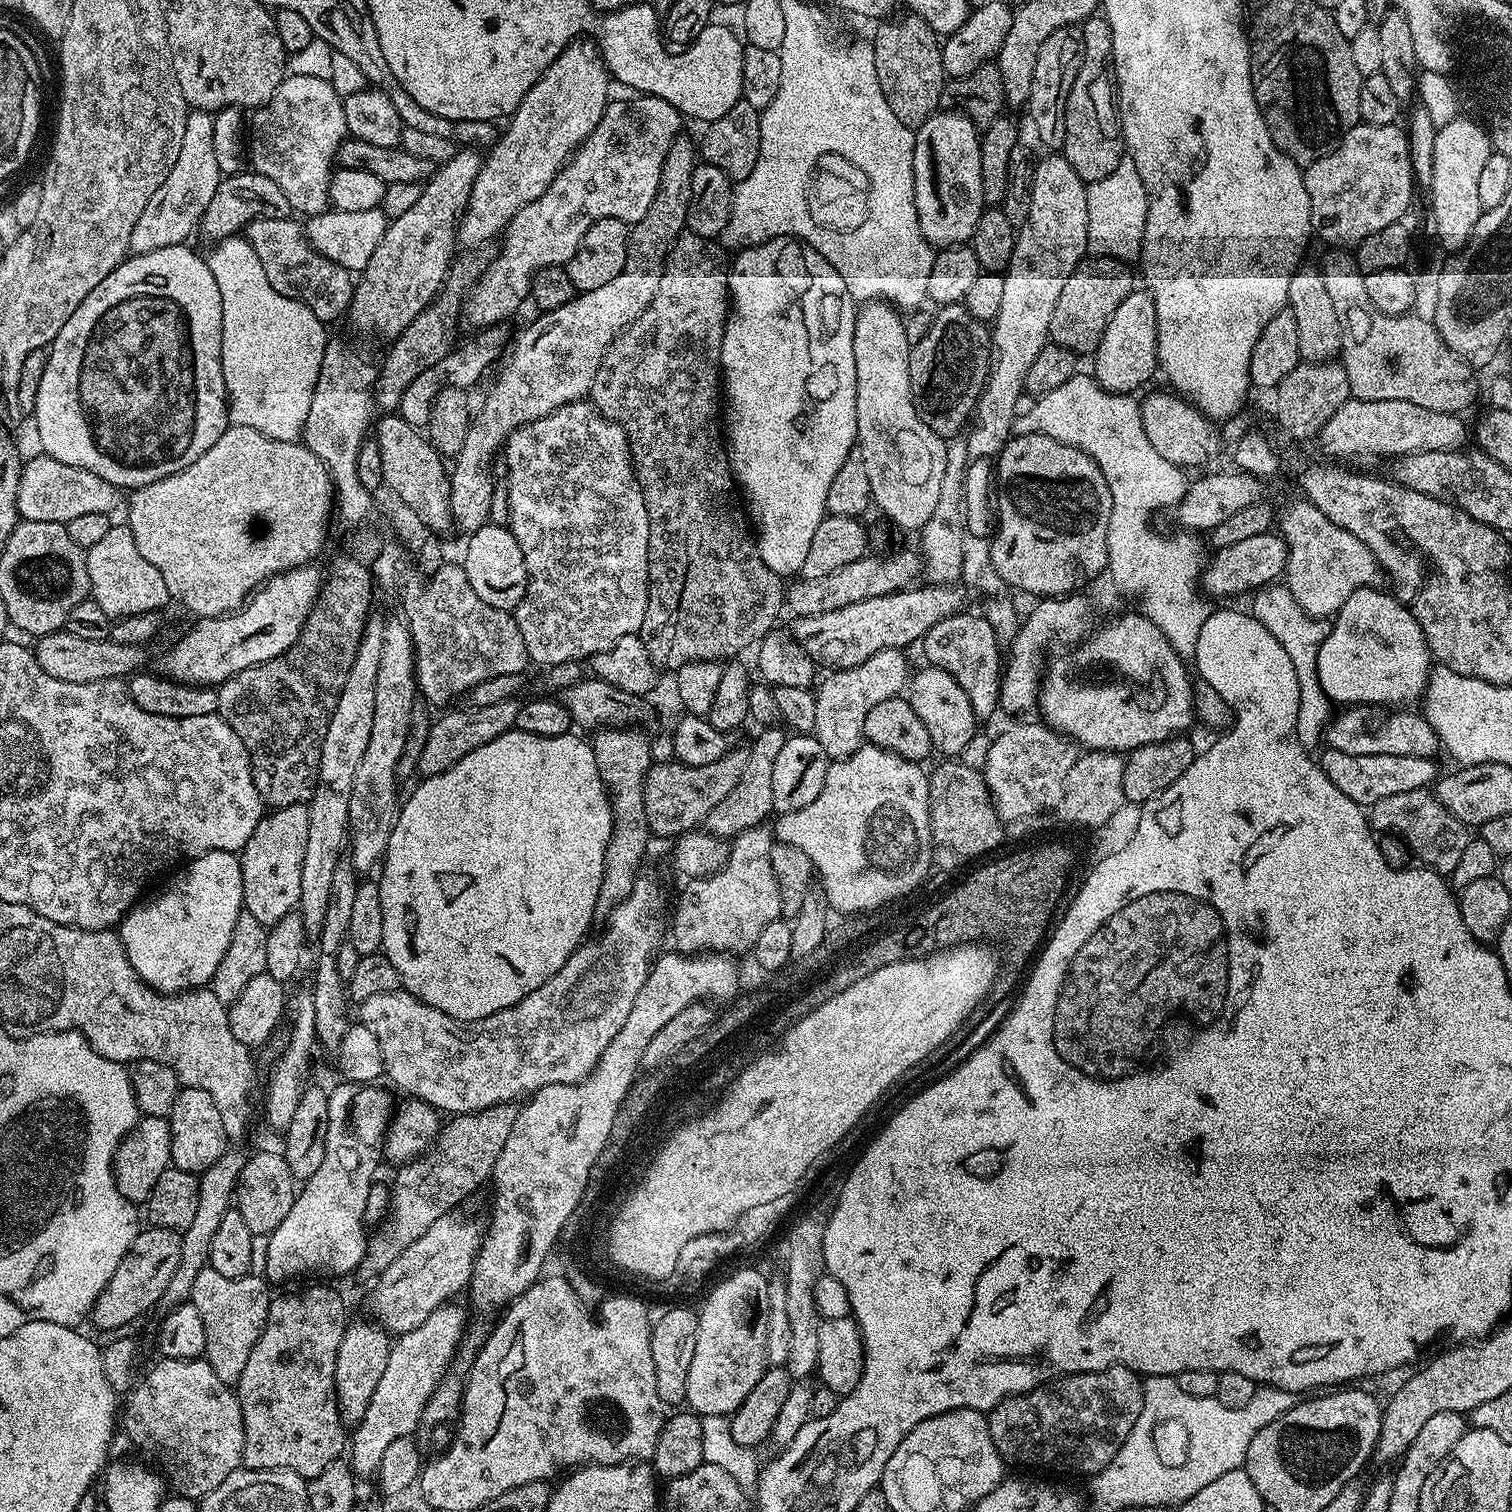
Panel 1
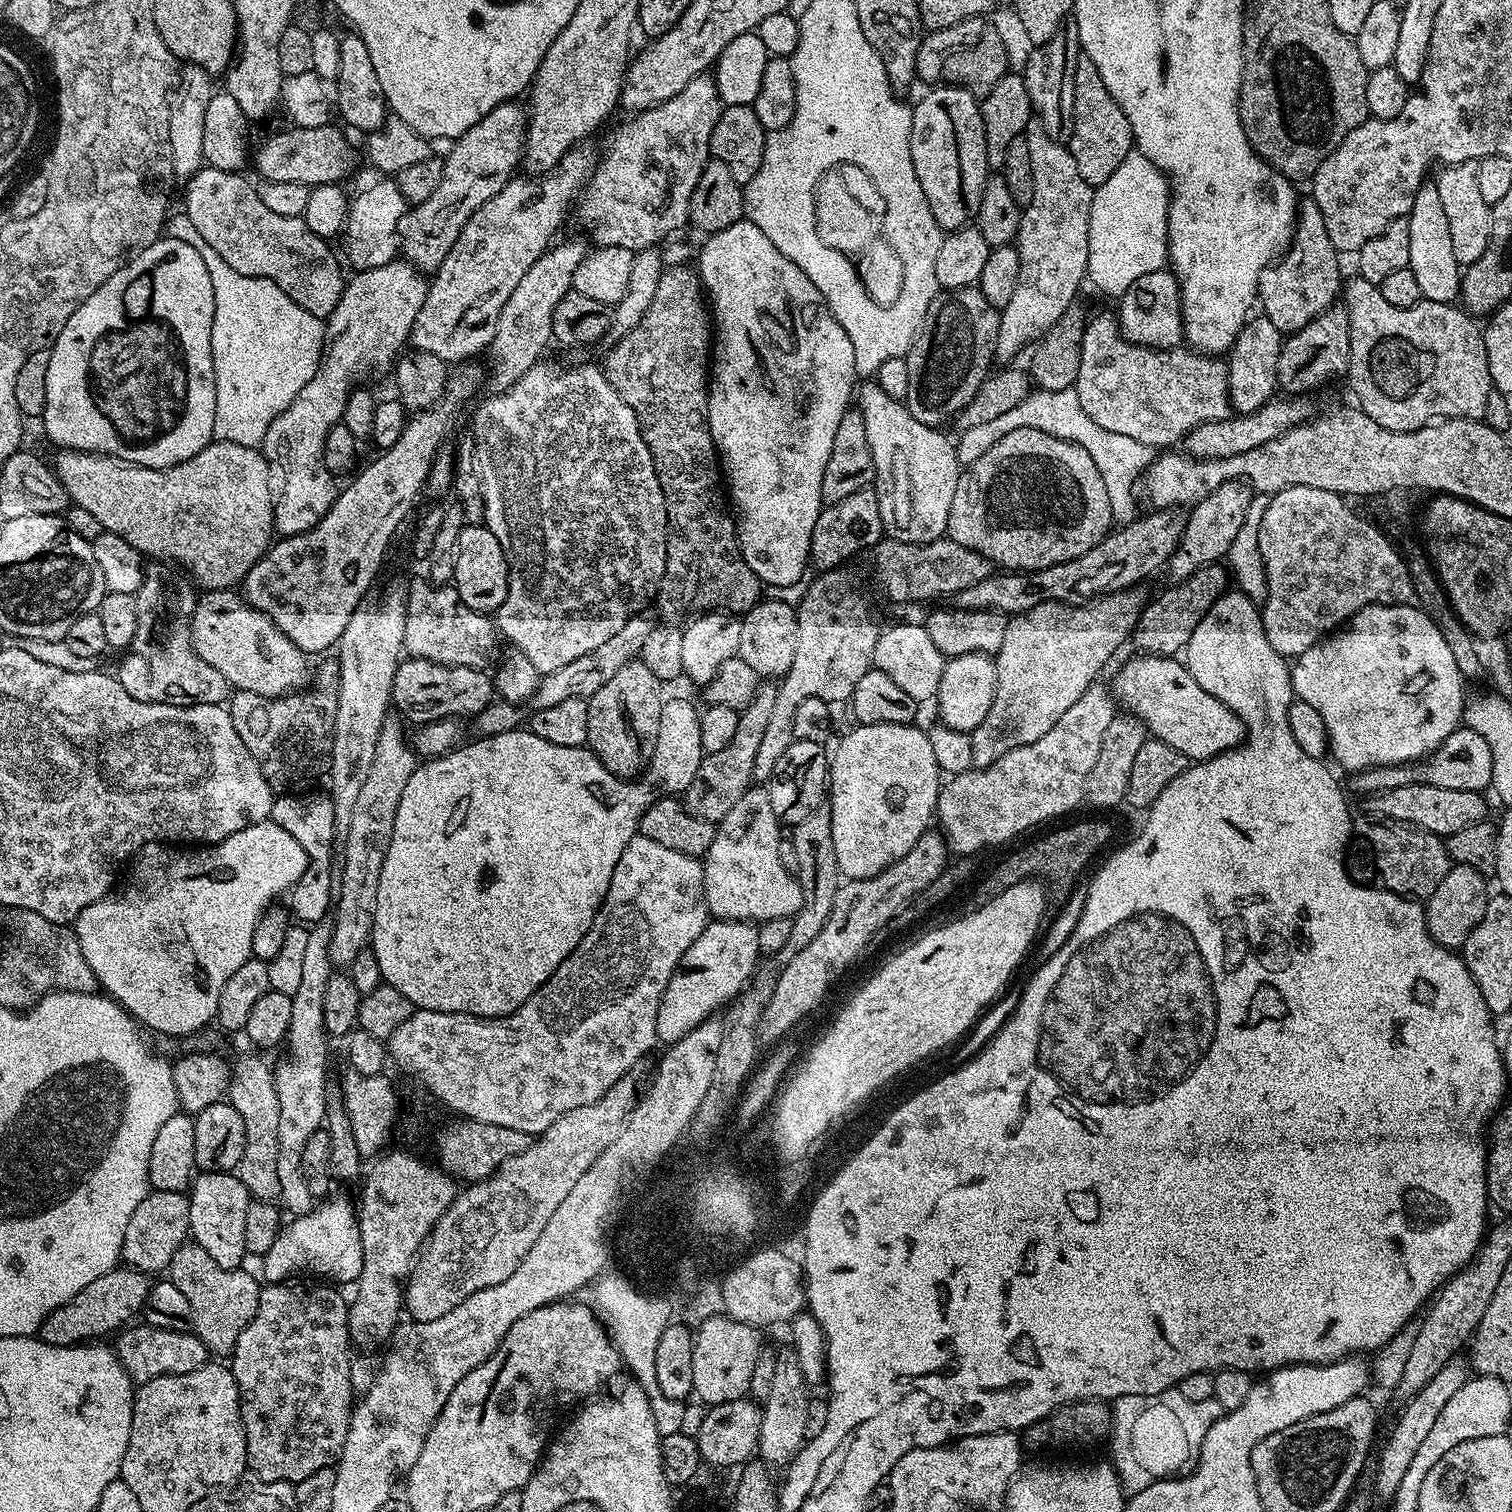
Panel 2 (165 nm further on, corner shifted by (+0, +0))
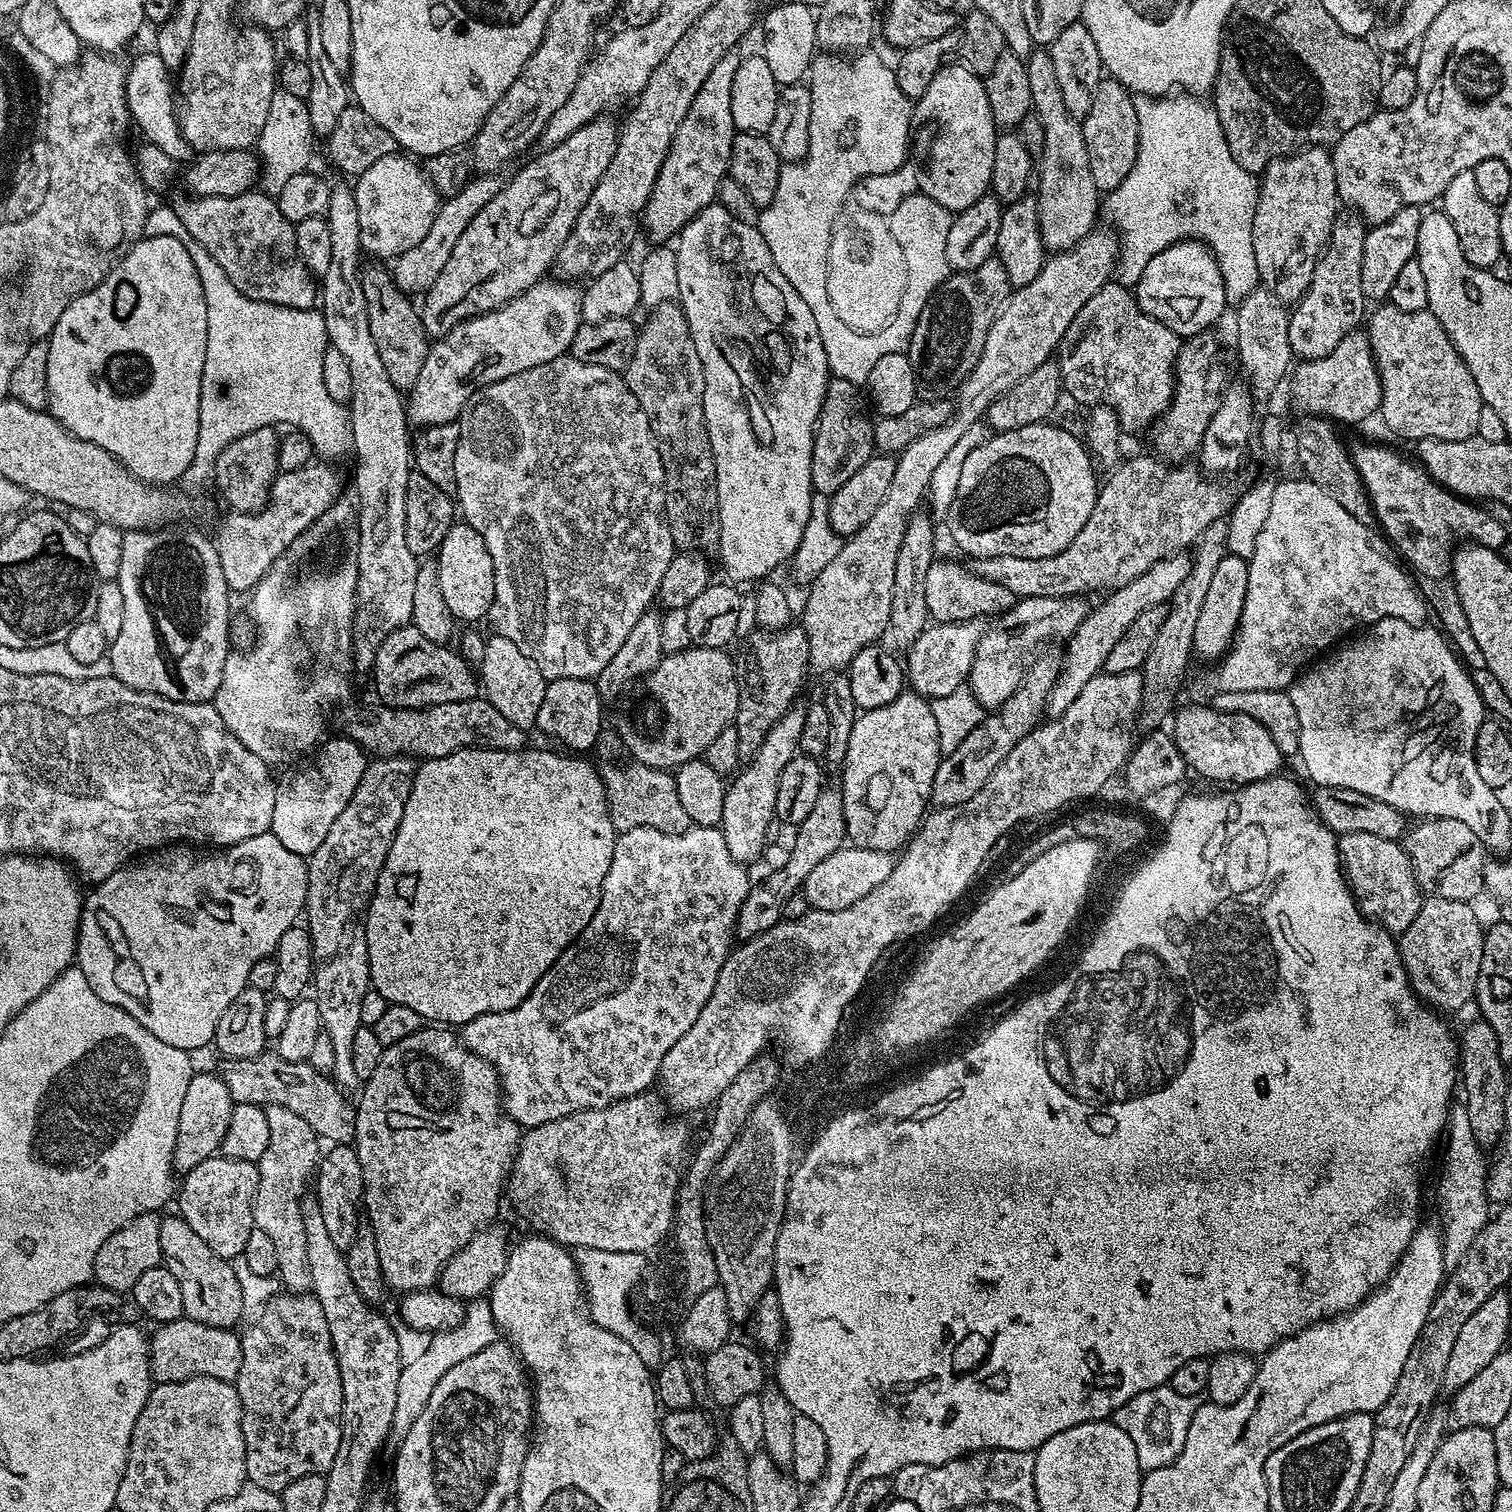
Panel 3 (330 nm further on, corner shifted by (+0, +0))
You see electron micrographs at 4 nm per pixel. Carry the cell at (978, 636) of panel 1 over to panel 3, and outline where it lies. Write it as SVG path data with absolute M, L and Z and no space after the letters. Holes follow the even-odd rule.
M933 560L926 574L926 610L929 617L938 624L957 624L963 620L998 618L1016 605L1018 597L1010 594L1000 582L990 582L973 572L971 567L955 564L952 560Z

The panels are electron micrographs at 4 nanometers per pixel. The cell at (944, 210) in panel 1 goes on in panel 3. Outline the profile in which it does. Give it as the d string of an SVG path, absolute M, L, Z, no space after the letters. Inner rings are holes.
M959 62L945 63L934 74L934 82L930 82L926 94L915 101L912 122L922 135L932 135L928 144L928 169L920 176L924 187L921 189L950 214L974 206L989 191L998 135L983 79Z

